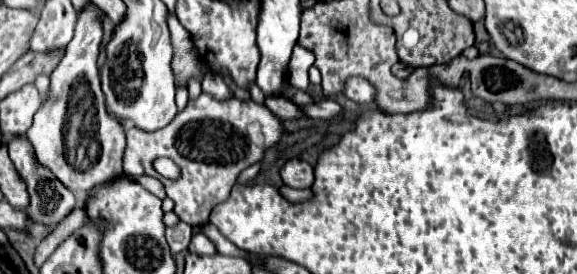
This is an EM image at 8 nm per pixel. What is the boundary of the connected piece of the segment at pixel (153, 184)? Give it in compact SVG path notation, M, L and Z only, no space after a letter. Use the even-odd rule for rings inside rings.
M130 177L130 179L138 181L146 191L150 191L152 195L156 195L158 199L164 199L164 197L166 197L164 185L162 185L158 179L154 179L154 177Z

